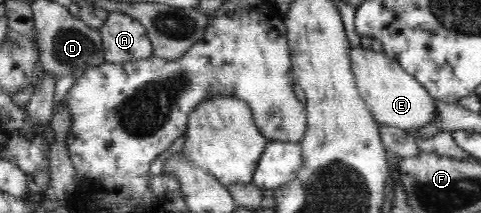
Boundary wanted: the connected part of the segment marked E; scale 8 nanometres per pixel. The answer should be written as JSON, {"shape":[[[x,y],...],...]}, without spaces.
{"shape":[[[360,45],[351,48],[349,58],[358,92],[371,115],[380,125],[417,131],[437,118],[438,101],[431,98],[423,85],[410,77],[401,66],[391,61],[384,52],[378,53],[372,49],[362,48]]]}

